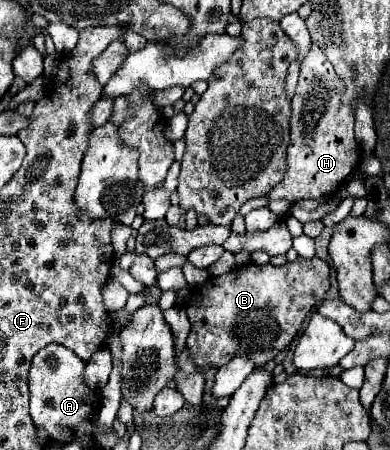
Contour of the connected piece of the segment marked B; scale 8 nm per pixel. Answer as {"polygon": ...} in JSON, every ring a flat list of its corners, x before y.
{"polygon":[[297,258,295,262,287,262,283,266,247,264,243,268,233,268,223,276,213,276,203,286,191,288,191,294,185,300,185,310,191,322,191,332,187,338,189,358,199,368,219,368,229,362,229,358,235,358,235,354,247,354,255,366,267,366,281,350,293,342,303,326,303,320,317,306,317,302,323,300,327,290,329,266,321,258]]}

